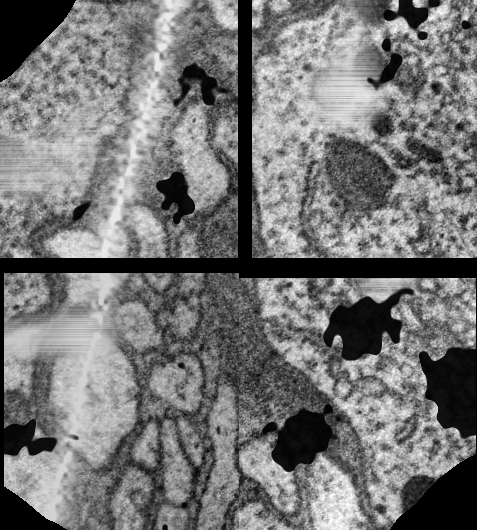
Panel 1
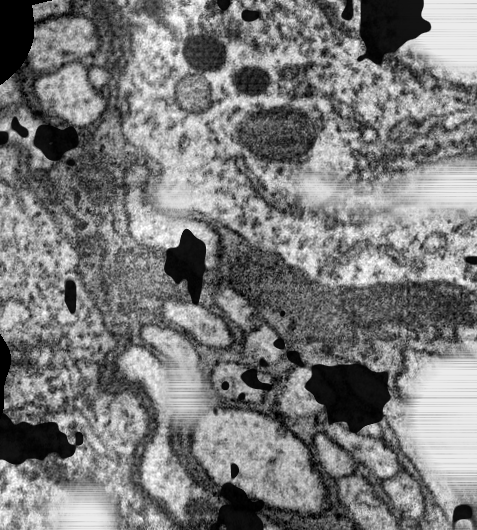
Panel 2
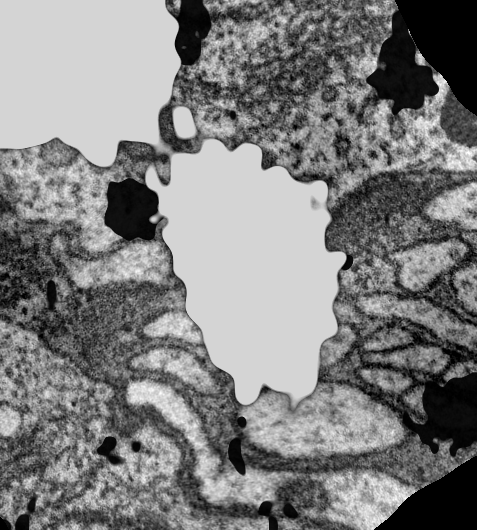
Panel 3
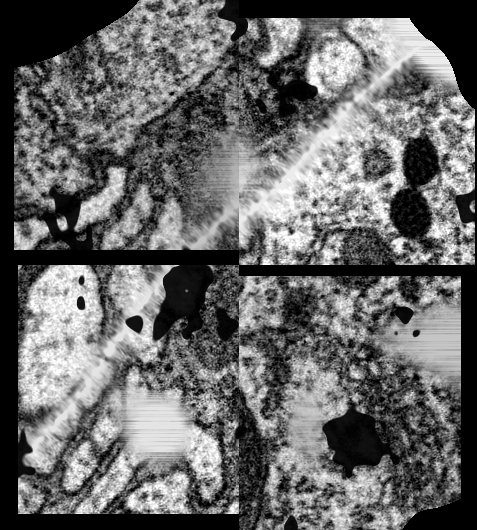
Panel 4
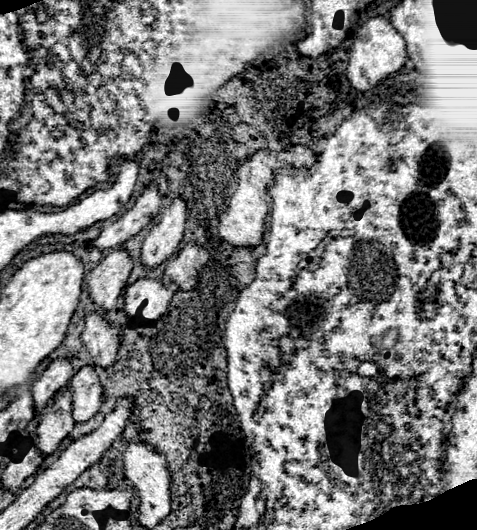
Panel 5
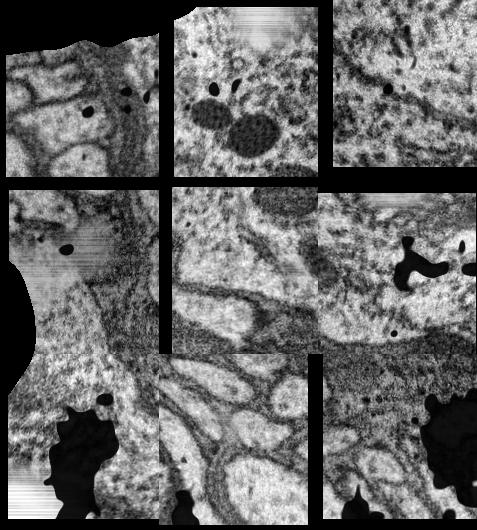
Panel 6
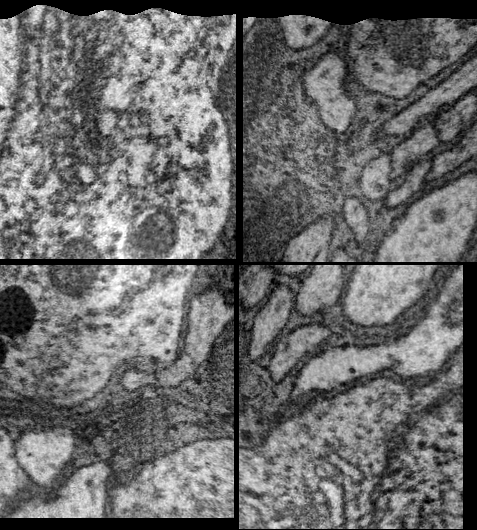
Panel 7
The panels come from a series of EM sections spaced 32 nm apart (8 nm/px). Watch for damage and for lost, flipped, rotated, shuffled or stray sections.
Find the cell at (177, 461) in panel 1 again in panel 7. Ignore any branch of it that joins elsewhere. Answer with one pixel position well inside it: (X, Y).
(424, 139)

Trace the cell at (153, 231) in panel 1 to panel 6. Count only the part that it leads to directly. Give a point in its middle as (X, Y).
(222, 383)

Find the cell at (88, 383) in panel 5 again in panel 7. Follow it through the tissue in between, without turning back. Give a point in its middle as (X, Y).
(375, 182)

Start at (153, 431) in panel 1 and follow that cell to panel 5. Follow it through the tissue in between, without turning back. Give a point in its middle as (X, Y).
(58, 372)

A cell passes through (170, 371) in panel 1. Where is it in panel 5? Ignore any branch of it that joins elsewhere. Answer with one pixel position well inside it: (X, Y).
(103, 340)

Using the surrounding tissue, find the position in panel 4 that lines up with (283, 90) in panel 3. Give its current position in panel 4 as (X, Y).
(366, 389)

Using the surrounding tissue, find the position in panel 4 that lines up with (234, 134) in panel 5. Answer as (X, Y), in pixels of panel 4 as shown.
(222, 125)

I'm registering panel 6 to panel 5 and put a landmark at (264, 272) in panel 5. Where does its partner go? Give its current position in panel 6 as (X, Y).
(285, 297)

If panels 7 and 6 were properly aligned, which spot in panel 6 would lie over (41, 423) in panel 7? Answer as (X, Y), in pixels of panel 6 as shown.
(120, 168)

